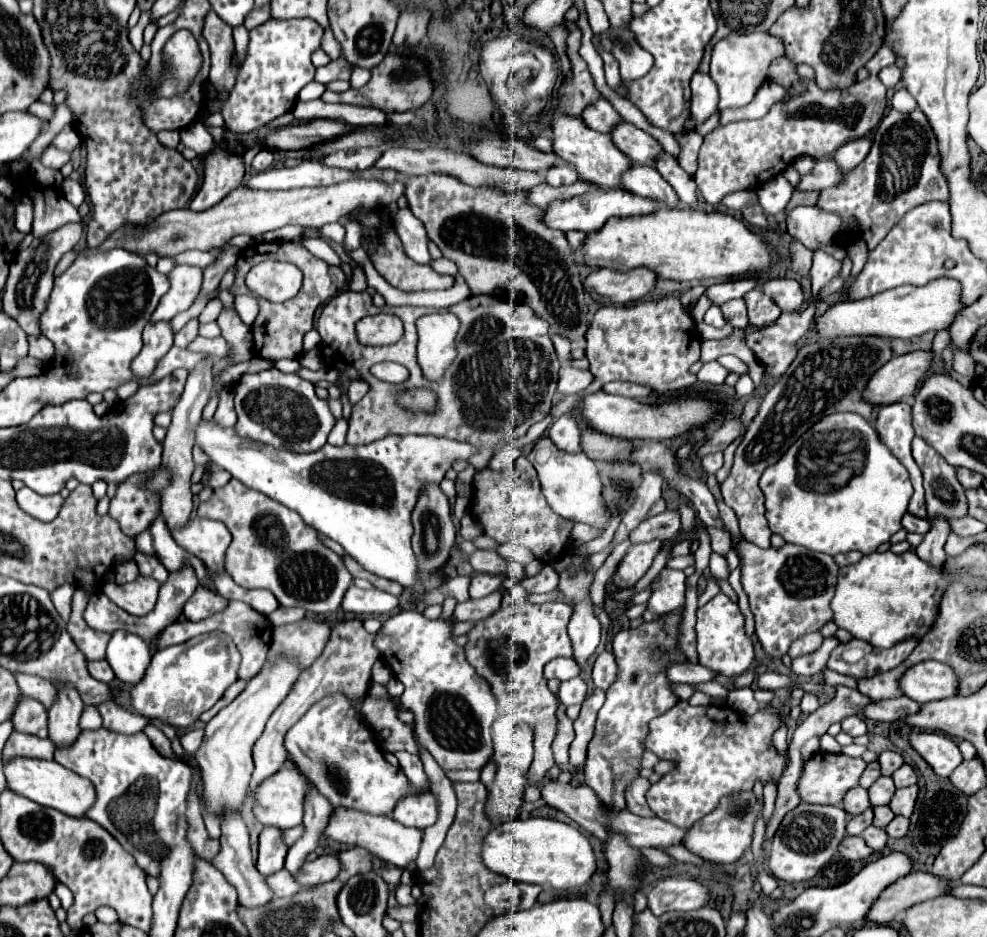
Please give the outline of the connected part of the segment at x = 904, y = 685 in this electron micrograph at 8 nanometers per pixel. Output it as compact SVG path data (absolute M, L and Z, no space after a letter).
M936 660L920 662L902 674L900 690L904 696L912 698L918 704L942 700L954 696L956 674L950 666L944 666Z

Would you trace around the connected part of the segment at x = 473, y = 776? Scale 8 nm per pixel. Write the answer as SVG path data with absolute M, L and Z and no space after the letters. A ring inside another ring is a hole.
M446 770L446 776L452 782L476 782L480 778L478 770Z

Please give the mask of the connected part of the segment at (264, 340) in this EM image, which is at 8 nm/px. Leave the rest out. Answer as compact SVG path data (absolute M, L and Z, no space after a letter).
M254 242L252 246L248 246L246 250L242 250L236 266L238 266L238 274L236 274L236 280L232 284L232 292L234 294L252 294L248 292L246 284L244 284L244 278L248 274L248 270L264 260L280 260L280 262L292 262L296 264L302 272L304 272L304 284L300 288L300 292L282 302L282 304L276 304L276 302L268 302L264 298L258 298L258 304L260 304L260 312L254 320L254 330L252 330L252 338L254 338L254 348L256 348L256 354L260 358L266 358L266 360L280 360L280 358L298 358L302 354L302 336L312 330L314 326L314 310L324 302L324 300L330 300L332 296L336 296L340 290L344 290L346 286L346 274L340 266L330 266L326 264L324 260L316 258L314 254L310 254L304 246L296 244L296 242Z

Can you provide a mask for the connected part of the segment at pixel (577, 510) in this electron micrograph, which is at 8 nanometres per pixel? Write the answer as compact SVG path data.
M542 436L534 444L532 452L528 454L528 460L536 468L542 484L542 494L546 496L550 508L556 510L556 514L570 518L574 522L586 522L596 528L606 526L610 514L604 510L604 502L600 496L602 480L596 464L590 458L584 458L584 452L576 452L576 454L564 452L548 436Z

